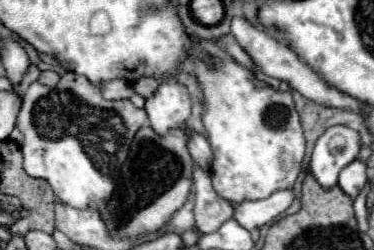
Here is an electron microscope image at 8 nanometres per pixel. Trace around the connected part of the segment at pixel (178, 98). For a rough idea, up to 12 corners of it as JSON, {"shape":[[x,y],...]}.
{"shape":[[177,79],[159,83],[145,101],[155,133],[183,127],[191,97]]}

